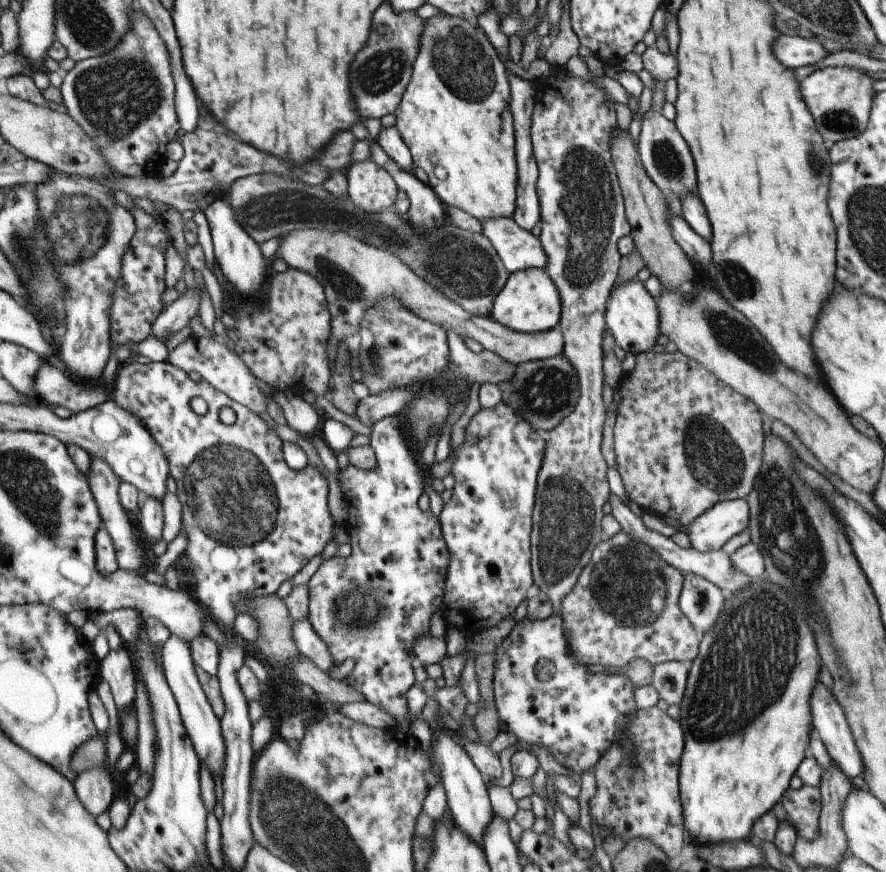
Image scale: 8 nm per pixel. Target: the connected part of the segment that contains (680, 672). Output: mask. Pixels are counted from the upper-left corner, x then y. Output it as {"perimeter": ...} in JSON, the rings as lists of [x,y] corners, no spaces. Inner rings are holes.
{"perimeter":[[[665,661],[654,666],[652,687],[668,705],[679,704],[686,685],[688,670],[679,661]]]}

